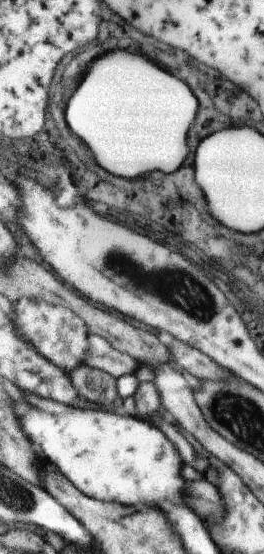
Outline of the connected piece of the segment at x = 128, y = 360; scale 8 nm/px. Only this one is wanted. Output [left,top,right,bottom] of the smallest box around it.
[86,334,140,379]

